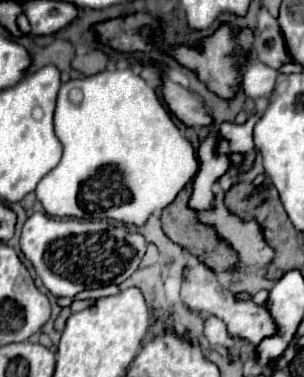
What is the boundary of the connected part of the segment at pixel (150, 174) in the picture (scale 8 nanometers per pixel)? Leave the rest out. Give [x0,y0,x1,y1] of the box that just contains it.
[36,68,198,228]

